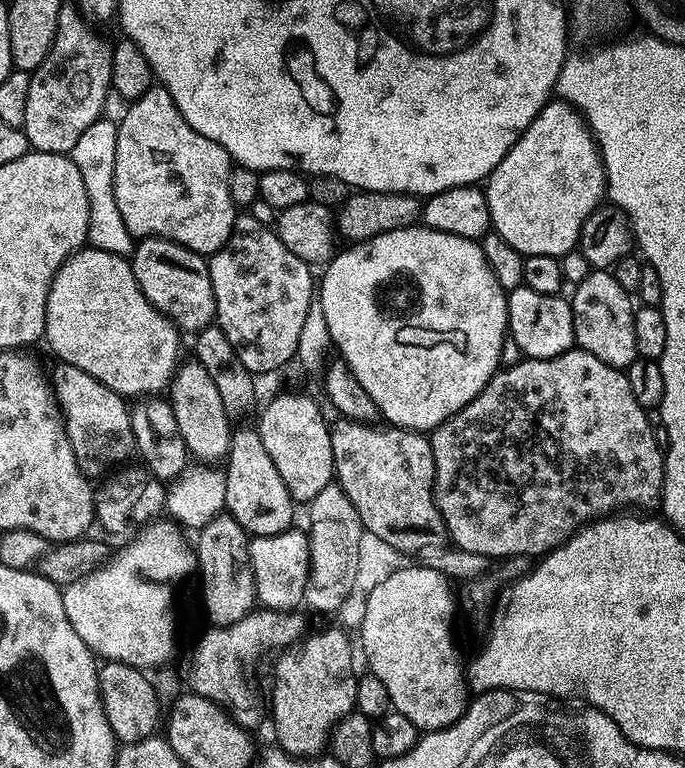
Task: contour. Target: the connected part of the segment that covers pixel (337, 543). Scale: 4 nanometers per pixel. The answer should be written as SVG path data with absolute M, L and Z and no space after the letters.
M334 480L316 498L309 501L308 508L308 549L311 551L311 564L308 567L307 588L304 591L305 605L318 612L335 613L357 585L356 570L360 538L364 533L363 524L354 504Z

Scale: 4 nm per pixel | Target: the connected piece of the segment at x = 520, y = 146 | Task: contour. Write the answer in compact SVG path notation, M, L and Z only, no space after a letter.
M559 98L549 100L548 105L538 114L538 118L534 118L534 122L530 122L528 129L518 138L518 142L514 142L514 146L508 151L506 158L502 158L502 162L498 162L496 169L489 174L486 181L486 195L488 197L490 218L492 219L494 231L502 238L506 238L506 242L510 242L510 246L514 246L514 250L518 250L525 257L533 256L534 254L550 254L551 256L562 257L567 252L573 251L580 243L580 231L586 222L586 218L590 218L590 214L595 208L601 207L602 201L606 196L604 159L600 157L596 137L593 136L587 120L567 100L561 100Z

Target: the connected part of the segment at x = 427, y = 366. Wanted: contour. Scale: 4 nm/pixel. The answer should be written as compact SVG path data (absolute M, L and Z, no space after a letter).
M413 226L402 230L390 230L386 234L378 234L369 240L353 243L350 248L337 251L336 257L329 260L323 269L324 277L318 280L318 299L329 327L330 338L348 368L362 382L362 390L374 398L374 406L378 406L381 417L389 425L407 428L414 432L431 433L433 428L442 422L452 419L483 390L501 367L500 355L502 342L509 335L508 330L508 297L506 289L500 285L498 278L490 270L484 257L484 249L475 240L458 238L458 234L446 234L433 228Z

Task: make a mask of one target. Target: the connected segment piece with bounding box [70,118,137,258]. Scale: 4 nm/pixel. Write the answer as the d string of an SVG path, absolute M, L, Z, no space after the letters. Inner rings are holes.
M101 118L94 122L94 126L88 127L78 137L78 142L74 142L70 155L74 166L78 166L78 174L82 174L86 198L90 202L88 244L98 250L106 250L106 254L128 258L137 241L130 230L126 230L126 222L122 222L122 214L118 214L118 202L114 202L114 150L118 150L118 130L117 121L108 119Z

